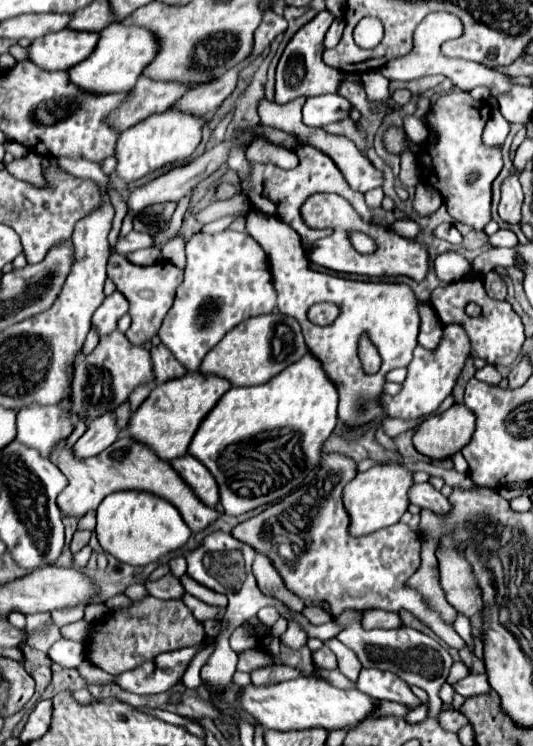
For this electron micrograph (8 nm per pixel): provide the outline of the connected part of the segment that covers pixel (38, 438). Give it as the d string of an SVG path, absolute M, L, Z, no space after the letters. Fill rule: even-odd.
M59 406L51 408L23 408L17 412L17 440L29 448L35 448L43 458L49 458L51 450L71 436L75 420Z

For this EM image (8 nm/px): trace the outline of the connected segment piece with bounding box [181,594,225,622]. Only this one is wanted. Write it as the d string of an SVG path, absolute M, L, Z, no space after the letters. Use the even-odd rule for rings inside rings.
M183 594L183 598L181 598L181 600L185 602L185 606L193 612L193 616L195 616L199 622L205 622L207 618L211 618L211 620L221 620L221 618L223 618L225 608L209 606L209 604L205 604L205 602L197 600L197 598L195 598L195 596L191 596L191 594Z

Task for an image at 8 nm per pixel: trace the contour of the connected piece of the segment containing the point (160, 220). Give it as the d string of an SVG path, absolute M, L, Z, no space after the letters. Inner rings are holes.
M163 202L163 204L153 204L147 206L145 210L141 210L135 220L133 220L133 228L137 232L147 232L151 236L163 232L165 226L169 226L171 216L175 212L175 202Z

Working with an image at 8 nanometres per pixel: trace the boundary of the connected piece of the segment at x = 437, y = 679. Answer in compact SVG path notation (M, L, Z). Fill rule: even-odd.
M345 612L343 616L335 618L337 624L343 624L343 632L337 636L345 646L349 646L361 660L365 668L379 668L389 670L401 680L405 680L409 686L419 686L429 694L429 714L427 718L437 718L441 712L441 700L439 700L439 688L447 680L451 670L451 656L447 648L443 648L437 640L431 636L413 630L413 628L393 628L393 630L363 630L359 628L359 612Z

